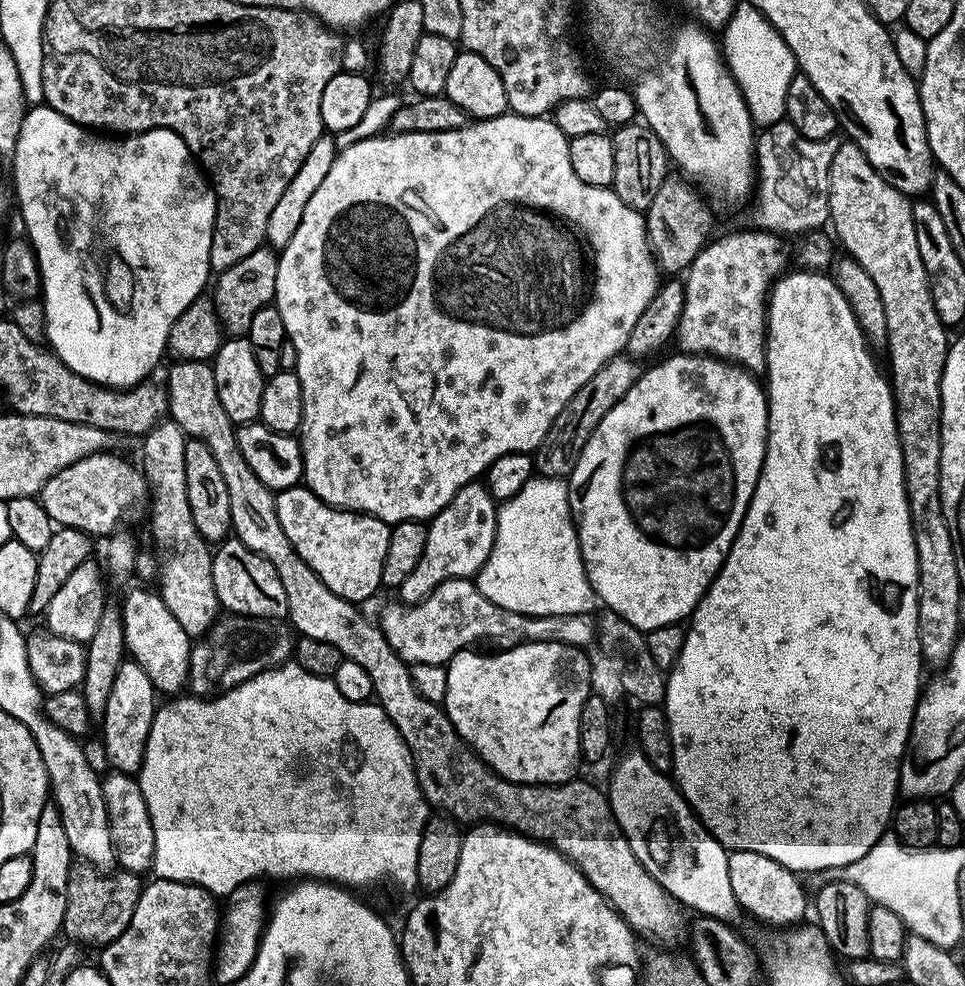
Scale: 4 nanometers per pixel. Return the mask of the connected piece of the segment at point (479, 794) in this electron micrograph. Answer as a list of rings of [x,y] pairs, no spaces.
[[[179,361],[172,364],[173,368],[168,372],[168,384],[166,383],[166,391],[168,394],[168,411],[167,415],[172,419],[179,428],[181,428],[185,436],[206,442],[206,446],[210,446],[210,454],[214,454],[214,462],[218,462],[218,470],[222,470],[222,478],[226,481],[226,494],[230,494],[230,518],[232,519],[232,532],[235,539],[241,540],[247,548],[254,550],[262,558],[266,558],[266,562],[270,562],[270,566],[274,566],[274,570],[278,570],[278,578],[282,582],[282,590],[286,590],[286,606],[288,607],[288,615],[286,617],[287,623],[300,636],[306,638],[318,638],[318,642],[330,642],[330,646],[335,646],[336,649],[344,656],[345,660],[350,662],[358,662],[358,666],[362,666],[362,670],[366,670],[366,674],[370,674],[372,679],[372,694],[375,703],[379,704],[382,710],[390,718],[390,722],[394,722],[394,726],[398,730],[398,734],[404,740],[404,745],[408,747],[408,754],[412,758],[412,766],[416,769],[416,781],[420,787],[420,793],[424,795],[425,800],[433,809],[439,810],[441,813],[447,814],[457,822],[465,822],[464,820],[472,820],[468,822],[491,822],[497,826],[503,826],[511,831],[519,832],[521,836],[529,836],[532,840],[539,840],[540,843],[548,845],[556,852],[560,852],[571,864],[576,867],[581,874],[590,882],[590,886],[594,886],[594,890],[598,890],[598,894],[602,894],[605,902],[612,905],[623,920],[626,921],[629,928],[637,937],[643,938],[645,936],[648,940],[653,940],[653,945],[663,946],[665,949],[672,950],[677,946],[683,945],[688,935],[688,926],[690,923],[689,917],[686,915],[685,909],[682,907],[679,900],[675,900],[660,883],[658,883],[652,875],[646,870],[646,866],[642,866],[642,862],[638,862],[638,858],[634,854],[634,850],[630,850],[630,842],[624,837],[624,831],[620,828],[619,822],[614,818],[612,808],[608,805],[608,797],[603,791],[600,792],[592,784],[587,784],[584,780],[573,778],[567,784],[557,784],[549,786],[547,784],[516,784],[513,780],[504,780],[497,772],[492,771],[475,752],[469,748],[466,741],[454,730],[454,726],[450,722],[448,713],[444,711],[443,707],[434,702],[430,702],[426,698],[422,698],[418,694],[418,690],[412,681],[412,673],[410,665],[402,658],[398,658],[398,654],[394,654],[394,646],[390,646],[390,642],[386,642],[386,634],[382,634],[379,623],[375,619],[367,620],[362,613],[359,612],[357,605],[350,600],[343,600],[338,594],[334,594],[334,590],[330,590],[330,586],[326,586],[326,582],[322,582],[322,578],[318,578],[318,574],[314,574],[314,570],[310,570],[307,562],[296,553],[294,546],[290,546],[290,538],[286,538],[286,530],[282,530],[282,522],[278,522],[278,510],[276,509],[276,497],[273,489],[268,488],[262,482],[262,478],[258,478],[258,474],[254,474],[254,470],[250,470],[250,466],[246,466],[246,458],[242,458],[242,450],[238,450],[238,442],[236,441],[237,425],[232,423],[232,420],[226,414],[226,410],[222,410],[222,402],[218,402],[218,386],[214,386],[214,370],[211,363],[204,363],[202,361]]]

